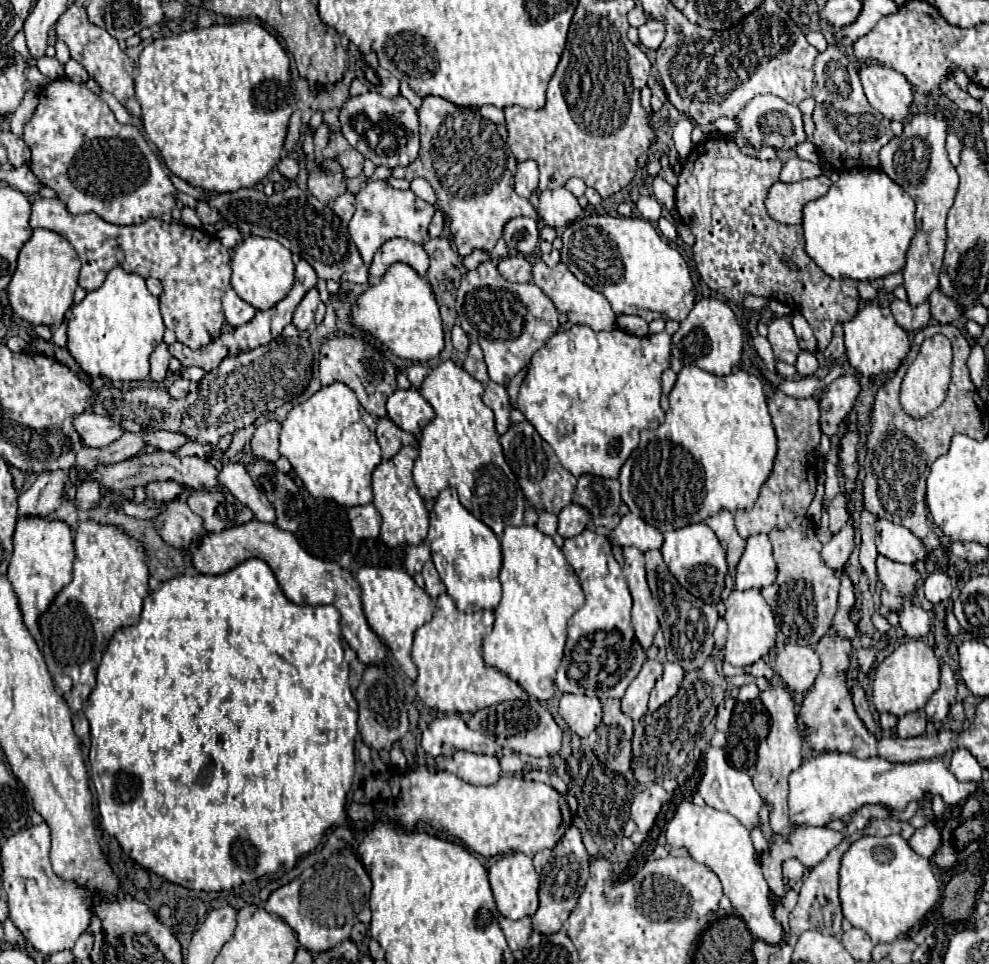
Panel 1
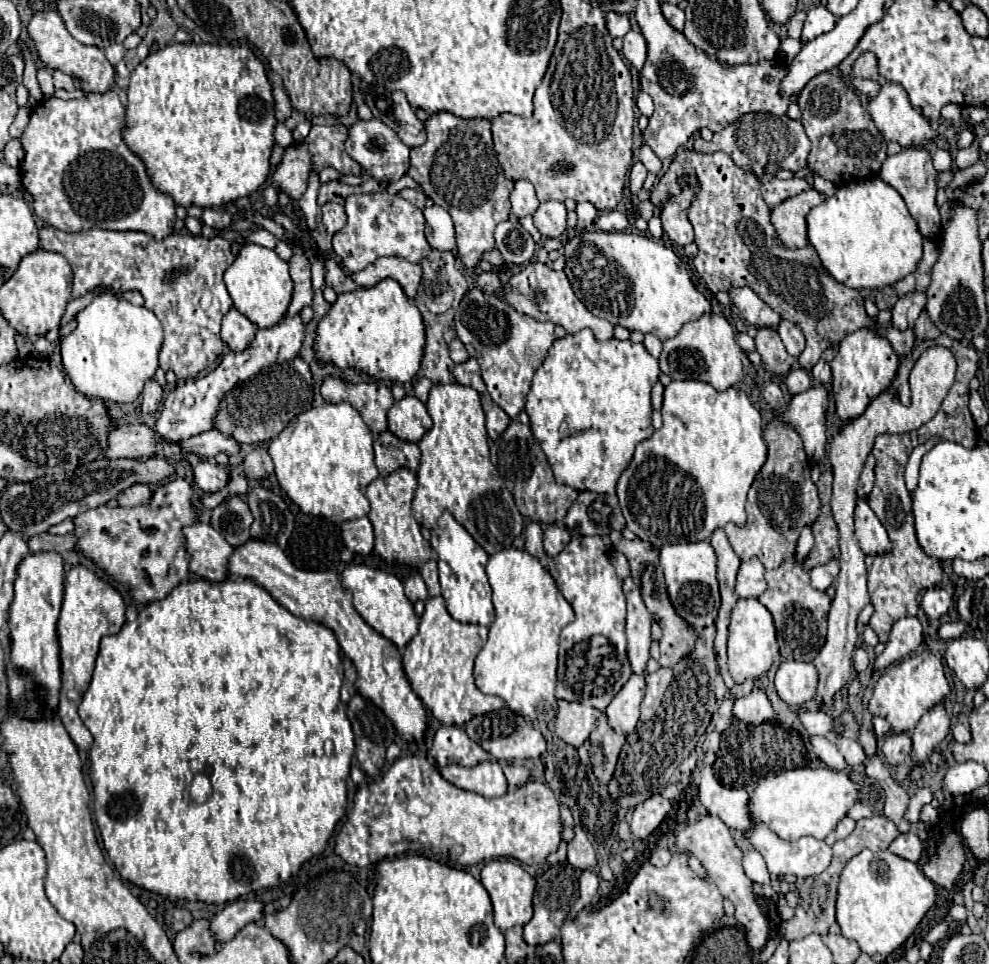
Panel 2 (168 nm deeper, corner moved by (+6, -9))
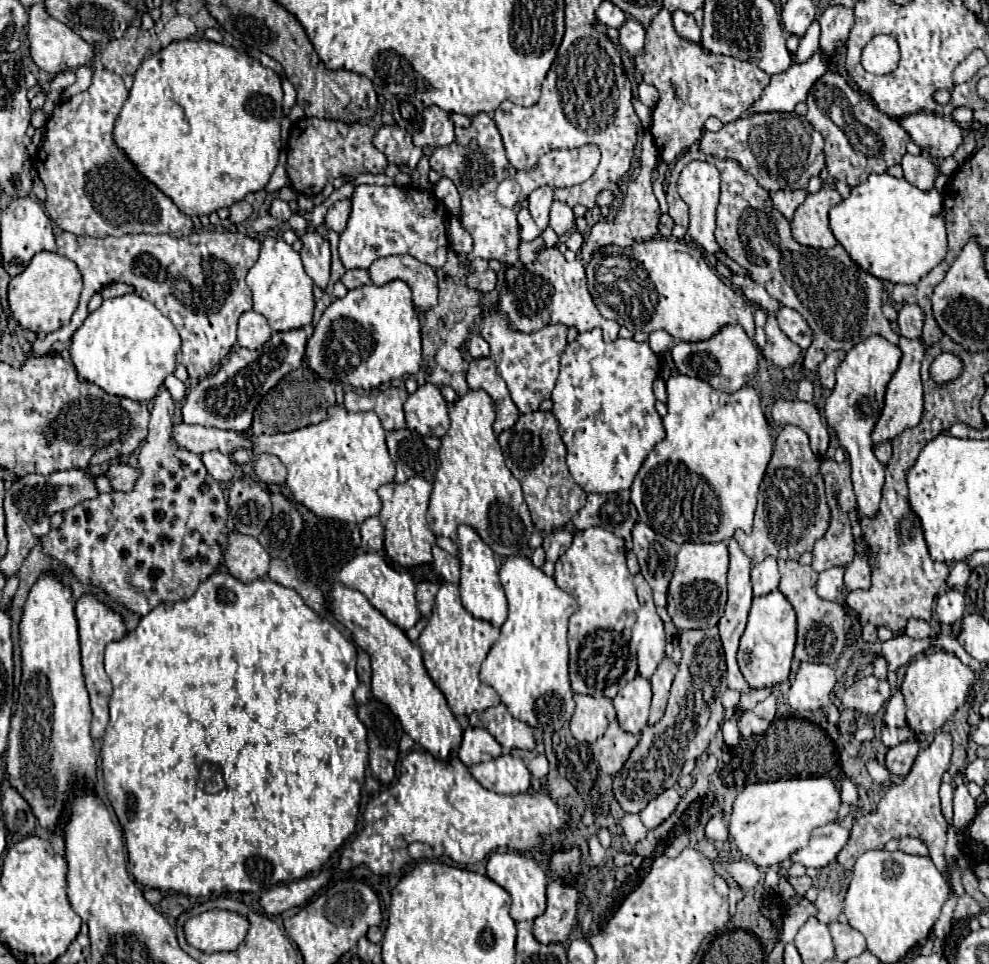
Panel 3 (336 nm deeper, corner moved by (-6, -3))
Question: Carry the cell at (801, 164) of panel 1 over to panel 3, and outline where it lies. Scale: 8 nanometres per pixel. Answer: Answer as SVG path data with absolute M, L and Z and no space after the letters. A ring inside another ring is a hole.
M801 188L801 190L781 190L781 192L773 192L771 194L771 200L773 200L773 206L787 218L791 220L795 208L805 200L807 196L807 190Z

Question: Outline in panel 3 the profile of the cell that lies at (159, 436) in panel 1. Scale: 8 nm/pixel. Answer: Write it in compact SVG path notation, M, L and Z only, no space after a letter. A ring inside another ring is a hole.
M345 406L327 408L327 418L315 426L305 426L289 434L273 436L253 436L253 454L273 454L287 466L287 486L291 488L297 502L305 504L313 514L323 518L333 518L341 522L361 524L363 520L377 516L381 510L381 500L377 488L381 484L393 482L395 464L389 458L385 446L385 430L375 412L347 412Z

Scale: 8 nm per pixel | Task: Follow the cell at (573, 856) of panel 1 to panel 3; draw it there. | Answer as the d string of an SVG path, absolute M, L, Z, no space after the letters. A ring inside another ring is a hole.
M553 880L547 886L547 910L535 918L533 934L541 944L565 942L577 922L577 900L579 892L573 884Z

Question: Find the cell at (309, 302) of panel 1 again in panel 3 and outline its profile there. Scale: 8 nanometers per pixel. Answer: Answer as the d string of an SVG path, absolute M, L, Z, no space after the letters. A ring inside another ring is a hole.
M295 328L287 332L273 332L271 338L257 350L247 348L235 350L215 374L203 378L197 386L187 390L181 408L183 422L245 432L251 426L253 410L259 404L261 396L267 394L287 372L303 364L305 346L307 346L305 328Z

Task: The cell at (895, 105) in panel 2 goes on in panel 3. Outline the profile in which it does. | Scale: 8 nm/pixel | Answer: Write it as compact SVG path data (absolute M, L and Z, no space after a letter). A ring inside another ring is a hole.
M915 112L899 118L901 128L911 136L911 140L927 150L933 158L951 156L957 146L963 142L961 128L939 114L933 112Z

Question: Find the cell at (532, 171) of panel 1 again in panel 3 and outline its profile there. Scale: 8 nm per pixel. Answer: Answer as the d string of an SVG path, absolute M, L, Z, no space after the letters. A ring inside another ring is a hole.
M541 186L541 188L533 190L527 200L529 200L529 212L531 212L535 224L539 226L539 230L545 230L547 222L549 222L549 208L553 204L553 188Z

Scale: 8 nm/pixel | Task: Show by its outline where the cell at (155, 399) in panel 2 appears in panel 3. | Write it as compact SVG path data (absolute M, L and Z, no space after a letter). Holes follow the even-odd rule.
M161 386L151 410L147 444L139 452L141 478L133 492L111 492L99 494L95 500L85 500L63 514L63 524L59 530L51 530L41 538L45 554L59 558L79 580L103 588L107 594L111 594L111 598L123 602L129 610L141 616L163 602L191 598L199 582L211 576L223 562L229 512L227 500L219 488L219 482L207 476L201 456L171 446L169 434L173 428L173 412L175 402L167 388Z

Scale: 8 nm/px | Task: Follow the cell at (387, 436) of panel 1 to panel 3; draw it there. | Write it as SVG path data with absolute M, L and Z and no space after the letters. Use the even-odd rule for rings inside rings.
M407 428L387 434L387 448L391 460L395 462L397 474L395 482L405 482L411 476L421 476L425 480L435 478L437 470L437 450L441 442L435 436L421 436Z

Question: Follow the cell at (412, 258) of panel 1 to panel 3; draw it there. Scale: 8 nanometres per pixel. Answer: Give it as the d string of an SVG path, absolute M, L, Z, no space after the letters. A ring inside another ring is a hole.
M409 254L385 256L369 266L369 276L375 286L391 280L403 280L413 290L413 304L419 312L427 312L437 304L437 276L429 264L421 264Z

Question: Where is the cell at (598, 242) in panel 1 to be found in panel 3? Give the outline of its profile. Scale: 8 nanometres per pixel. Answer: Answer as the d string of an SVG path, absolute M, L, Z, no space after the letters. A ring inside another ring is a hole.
M651 238L647 242L637 242L629 248L621 246L605 246L599 248L593 258L585 266L587 272L587 284L589 292L593 296L595 306L605 318L611 318L619 322L621 326L627 326L635 332L647 332L653 330L667 330L673 340L707 340L713 334L719 332L725 324L741 324L749 338L755 336L755 322L753 322L753 310L745 302L745 298L737 292L733 292L725 282L721 282L715 272L707 266L703 260L701 250L695 246L685 244L677 238Z

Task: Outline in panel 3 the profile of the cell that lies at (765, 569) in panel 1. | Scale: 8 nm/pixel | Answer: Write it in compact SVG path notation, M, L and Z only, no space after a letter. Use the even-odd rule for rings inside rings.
M767 556L763 562L753 566L751 584L753 584L755 596L765 596L765 594L777 590L779 570L777 570L777 560L773 560L773 556Z

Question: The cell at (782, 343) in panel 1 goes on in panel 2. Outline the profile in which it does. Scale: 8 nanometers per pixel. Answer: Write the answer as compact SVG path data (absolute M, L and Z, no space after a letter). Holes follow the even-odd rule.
M759 328L755 336L757 352L761 354L763 368L771 374L787 374L795 362L791 354L787 354L779 334L773 328Z

